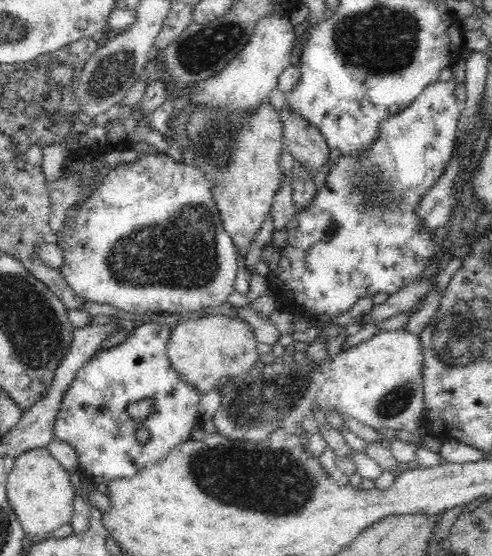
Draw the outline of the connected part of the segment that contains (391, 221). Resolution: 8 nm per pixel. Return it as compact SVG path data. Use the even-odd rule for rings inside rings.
M454 78L446 82L436 81L429 84L408 108L384 120L384 123L380 126L380 137L376 139L374 144L371 144L368 150L358 152L358 154L342 155L332 164L325 184L316 192L312 204L306 210L302 210L300 214L296 213L294 218L292 218L292 222L286 226L287 245L280 252L280 263L278 264L276 273L270 272L266 277L269 288L268 292L274 296L279 308L286 310L286 312L289 312L293 316L298 315L299 312L304 319L308 320L310 317L317 317L318 315L333 317L349 311L357 303L357 300L362 297L372 298L371 296L378 292L386 292L391 295L398 292L401 288L421 279L420 276L422 276L426 267L434 260L430 258L434 258L434 254L436 254L436 242L434 241L434 237L432 237L432 230L425 230L421 226L415 210L420 197L423 197L423 194L436 184L436 181L444 174L448 168L448 164L452 160L458 139L459 119L461 118L454 92L456 92L456 88L460 85Z

